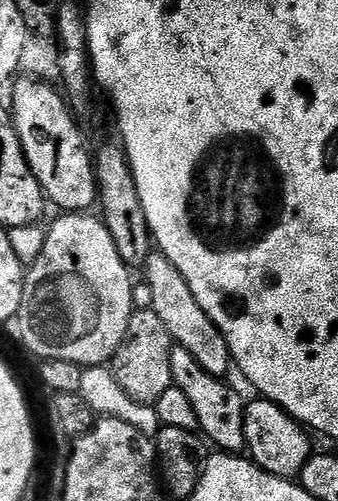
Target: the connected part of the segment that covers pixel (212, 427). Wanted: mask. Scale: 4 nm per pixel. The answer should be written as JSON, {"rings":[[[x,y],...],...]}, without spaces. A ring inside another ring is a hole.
{"rings":[[[174,346],[171,350],[171,378],[173,387],[183,390],[183,398],[191,402],[191,410],[195,410],[195,418],[200,435],[214,445],[214,449],[230,454],[241,454],[246,451],[247,445],[244,436],[244,416],[246,401],[233,388],[225,385],[226,381],[220,376],[207,374],[187,350]]]}

